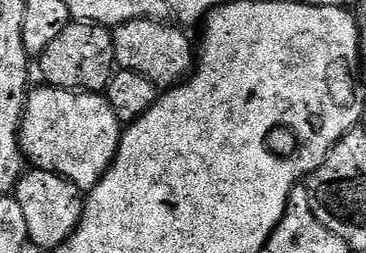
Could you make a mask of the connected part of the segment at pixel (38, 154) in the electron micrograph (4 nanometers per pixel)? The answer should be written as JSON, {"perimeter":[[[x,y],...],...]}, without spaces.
{"perimeter":[[[32,87],[27,94],[27,105],[19,127],[19,146],[23,149],[24,157],[34,167],[63,176],[80,190],[95,188],[111,169],[119,145],[121,125],[117,114],[113,114],[113,106],[109,106],[106,95],[97,92],[70,92],[64,88],[42,87]]]}

